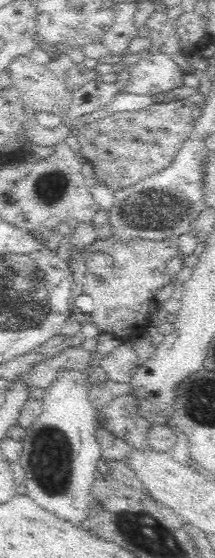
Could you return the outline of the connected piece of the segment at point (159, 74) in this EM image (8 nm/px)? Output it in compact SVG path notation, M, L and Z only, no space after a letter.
M163 51L150 52L144 54L142 58L136 60L123 60L127 63L122 69L129 74L128 82L120 89L124 93L148 95L154 98L168 98L168 91L182 86L183 70L176 64L172 57Z

